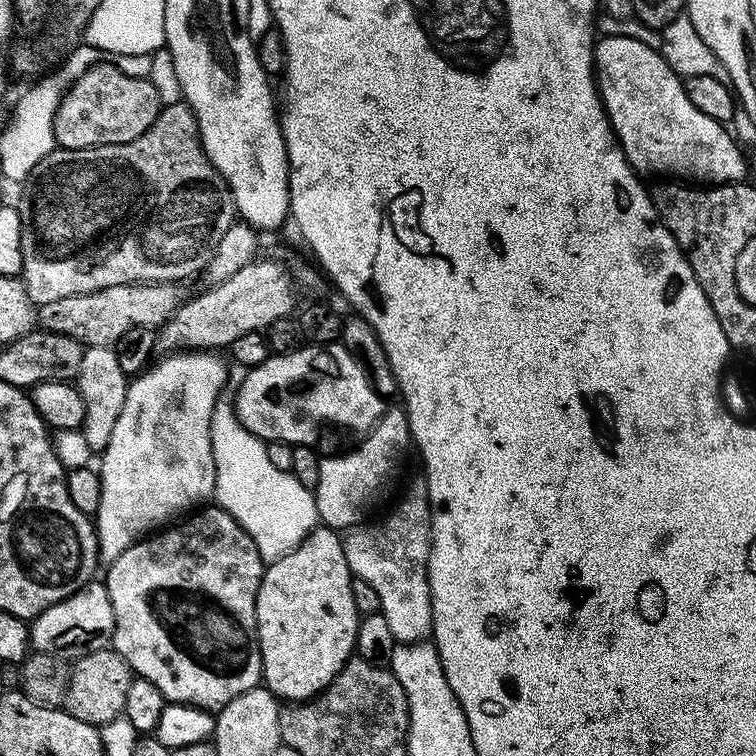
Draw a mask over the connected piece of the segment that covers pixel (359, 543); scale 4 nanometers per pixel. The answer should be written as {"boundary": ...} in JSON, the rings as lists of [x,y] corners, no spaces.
{"boundary":[[[419,487],[412,488],[400,504],[396,504],[384,520],[373,524],[361,522],[343,533],[344,553],[355,579],[366,582],[378,594],[379,612],[390,625],[390,634],[401,644],[419,644],[427,641],[432,634],[432,607],[430,606],[430,582],[428,581],[428,555],[432,545],[432,508],[428,505],[428,493]]]}

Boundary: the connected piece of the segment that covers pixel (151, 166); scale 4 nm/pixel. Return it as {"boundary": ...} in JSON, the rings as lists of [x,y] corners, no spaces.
{"boundary":[[[183,102],[165,104],[160,109],[160,117],[134,142],[107,144],[86,150],[70,150],[57,147],[49,156],[42,158],[38,166],[34,166],[32,175],[28,177],[24,188],[24,204],[20,208],[20,217],[24,226],[22,234],[22,270],[20,276],[24,281],[24,289],[33,305],[39,306],[46,302],[55,302],[58,298],[70,298],[70,294],[90,294],[110,286],[123,284],[162,284],[165,282],[184,282],[187,276],[195,272],[203,273],[208,267],[210,258],[216,252],[222,234],[237,223],[238,213],[232,197],[233,185],[227,184],[218,174],[218,170],[204,153],[200,144],[199,122],[192,112],[192,107]]]}

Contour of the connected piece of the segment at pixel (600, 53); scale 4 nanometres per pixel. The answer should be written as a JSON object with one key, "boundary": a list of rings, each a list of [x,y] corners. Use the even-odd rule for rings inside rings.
{"boundary":[[[604,36],[601,40],[599,37],[594,44],[596,87],[600,89],[604,112],[626,158],[637,173],[657,172],[660,178],[691,178],[704,186],[743,181],[747,177],[744,175],[750,172],[749,161],[740,153],[742,148],[736,137],[725,125],[702,114],[702,110],[690,102],[684,80],[665,62],[662,52],[653,45],[652,48],[646,41],[632,36]]]}

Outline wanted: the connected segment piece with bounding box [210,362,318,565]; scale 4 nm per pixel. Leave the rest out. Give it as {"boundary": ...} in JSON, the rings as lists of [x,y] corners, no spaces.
{"boundary":[[[231,363],[224,391],[216,400],[216,414],[210,426],[216,467],[214,500],[254,538],[258,554],[269,565],[290,554],[317,527],[316,497],[313,489],[302,486],[291,472],[283,472],[271,464],[270,458],[266,458],[267,443],[250,434],[236,417],[235,398],[247,373],[248,368]]]}

